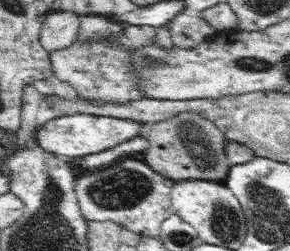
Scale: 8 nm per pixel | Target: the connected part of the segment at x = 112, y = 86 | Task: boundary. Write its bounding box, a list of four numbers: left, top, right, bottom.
[50,26,156,103]

